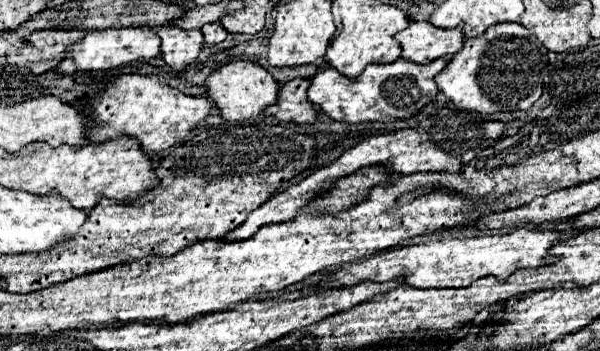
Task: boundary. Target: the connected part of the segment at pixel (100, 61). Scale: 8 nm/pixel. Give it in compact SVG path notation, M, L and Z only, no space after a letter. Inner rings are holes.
M128 27L128 29L106 29L106 31L92 31L80 43L76 43L66 57L72 57L80 71L108 71L138 59L152 59L160 55L160 37L156 29L142 29L142 27Z

